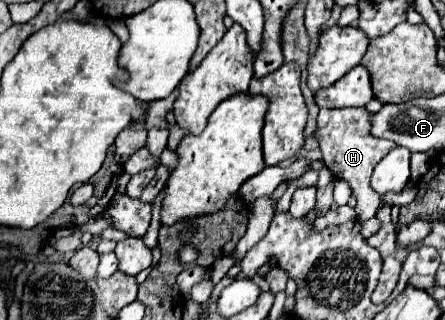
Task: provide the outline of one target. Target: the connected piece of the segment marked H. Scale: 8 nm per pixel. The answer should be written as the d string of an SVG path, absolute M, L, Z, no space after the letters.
M320 109L318 115L318 123L316 123L316 139L318 145L324 153L326 159L326 167L332 171L332 175L336 179L342 179L350 185L352 193L358 197L358 205L356 205L356 217L360 221L368 221L370 217L376 215L376 211L380 209L380 195L370 187L370 175L376 167L376 163L388 155L390 149L394 149L396 145L392 141L384 141L384 139L376 139L370 135L370 113L366 109Z

